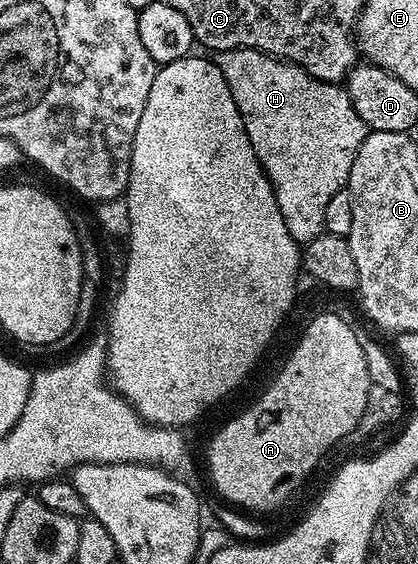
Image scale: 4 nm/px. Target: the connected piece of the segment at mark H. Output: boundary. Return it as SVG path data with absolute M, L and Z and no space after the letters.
M236 48L216 53L215 63L223 78L227 78L231 98L235 98L235 106L239 106L239 114L243 118L247 138L251 138L251 146L271 182L275 202L279 202L279 210L291 238L301 246L311 243L325 231L327 202L331 202L331 197L348 185L351 162L355 162L355 154L359 154L359 146L367 135L363 118L355 114L355 106L351 106L351 98L344 87L324 84L290 60L278 60L276 56L259 50Z

